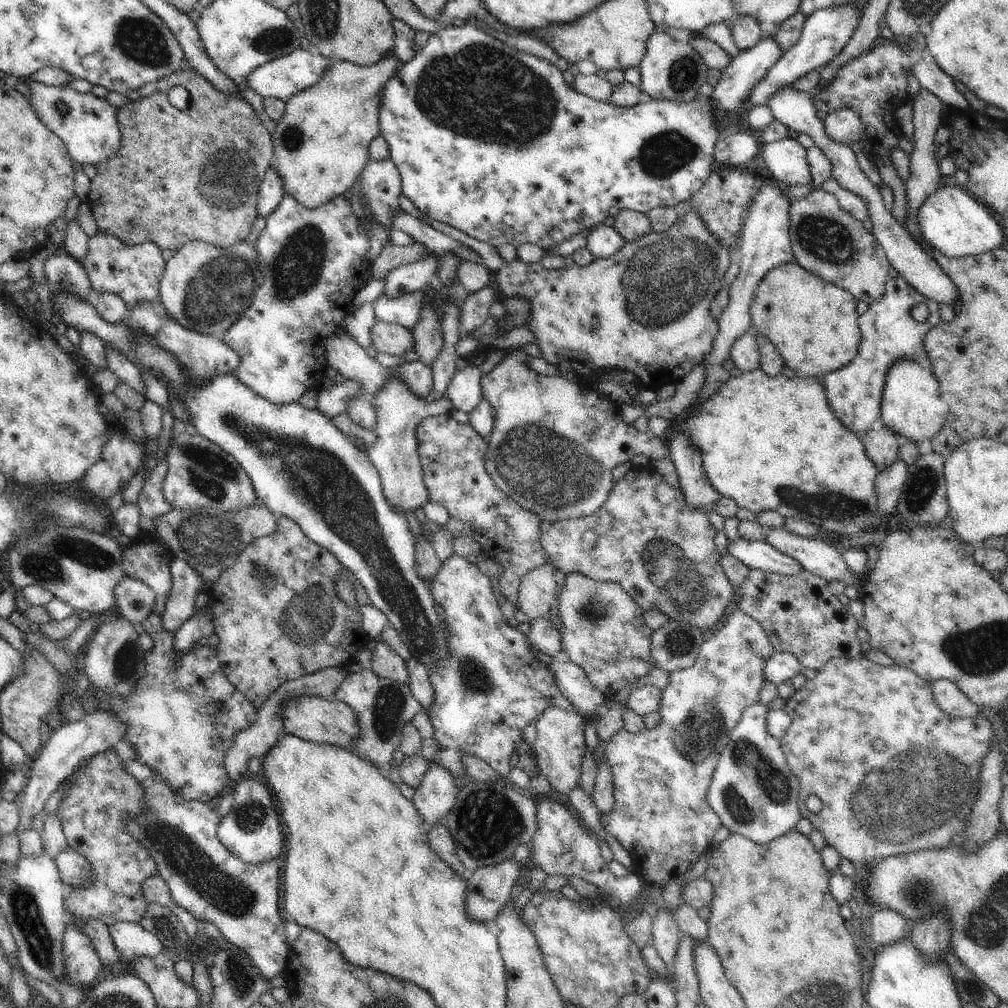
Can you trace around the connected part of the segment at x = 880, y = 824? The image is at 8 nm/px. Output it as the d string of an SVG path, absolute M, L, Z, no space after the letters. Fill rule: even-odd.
M866 655L860 658L845 659L838 657L829 660L816 676L807 681L804 688L797 690L791 697L787 698L783 708L791 718L791 725L786 734L780 739L782 752L787 758L788 766L799 780L799 809L801 816L808 818L812 828L819 830L828 847L835 848L842 859L849 860L856 868L871 864L875 859L886 857L897 857L908 853L917 853L926 849L945 849L953 838L967 825L967 820L977 799L979 787L979 774L983 760L991 751L992 724L982 714L974 718L953 717L944 712L935 702L930 684L916 672L891 665L885 667L874 663ZM810 794L815 794L822 801L822 808L818 813L812 813L806 807L806 799Z

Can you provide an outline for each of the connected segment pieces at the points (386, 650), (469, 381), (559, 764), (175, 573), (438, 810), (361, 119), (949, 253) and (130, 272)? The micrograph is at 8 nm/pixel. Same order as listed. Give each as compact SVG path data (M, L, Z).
M381 642L376 645L371 664L371 669L379 677L392 679L408 686L411 683L405 661L386 643Z
M479 361L472 362L462 371L456 371L450 381L445 400L452 401L453 408L467 412L469 415L482 400Z
M558 707L545 708L535 720L537 734L535 741L530 744L536 755L536 766L539 774L546 776L553 792L566 794L576 786L582 774L582 762L587 750L584 741L585 716L576 711Z
M174 557L171 562L171 593L163 612L165 631L178 632L196 608L196 598L203 591L205 578L186 564L185 560Z
M430 762L428 772L412 799L416 810L429 828L446 822L458 789L453 776L445 768Z
M394 52L388 53L372 66L333 59L331 67L325 70L316 84L301 90L288 100L284 116L277 122L273 134L275 149L272 164L282 177L286 193L311 209L347 194L347 190L369 163L370 143L380 135L379 112L383 106L383 90L388 81L395 77L401 65L401 60Z
M942 186L937 188L921 205L919 211L916 211L917 226L925 240L937 251L945 254L947 257L964 258L967 256L981 255L1000 247L1004 241L1006 232L998 223L994 216L990 216L989 208L976 200L974 195L968 193L965 188L955 186Z
M97 230L89 238L88 254L82 263L91 280L95 297L104 292L117 294L126 303L129 313L136 303L156 301L159 298L165 261L157 244L144 242L143 245L128 246L113 234Z

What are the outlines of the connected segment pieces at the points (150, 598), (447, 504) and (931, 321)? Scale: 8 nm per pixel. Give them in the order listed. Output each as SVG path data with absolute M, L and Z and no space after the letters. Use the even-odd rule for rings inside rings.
M124 576L114 587L114 594L118 612L132 624L143 623L153 611L155 592L141 580Z
M450 413L434 415L422 420L416 427L417 451L422 465L425 485L428 489L428 501L442 504L450 517L463 520L470 526L468 536L479 542L483 554L502 566L502 573L494 579L497 594L517 604L519 584L523 576L549 560L548 553L541 545L541 518L532 511L523 509L514 499L506 496L489 476L485 467L488 442L485 441L470 423L458 423Z
M889 277L884 296L870 303L868 310L858 317L858 326L862 333L856 356L840 370L824 376L823 387L828 404L846 428L860 437L866 436L881 416L884 387L891 368L899 361L926 360L924 339L928 332L942 322L940 318L939 303L912 288L904 277ZM918 302L924 302L929 308L929 316L925 322L918 322L912 317L912 308Z

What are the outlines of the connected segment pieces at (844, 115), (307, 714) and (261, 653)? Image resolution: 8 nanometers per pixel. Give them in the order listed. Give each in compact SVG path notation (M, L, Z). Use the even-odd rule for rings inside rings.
M838 109L830 113L825 121L826 136L834 142L852 145L863 136L863 126L857 112L850 109Z
M302 697L285 704L283 710L284 734L288 733L305 741L328 743L350 749L360 734L356 713L346 704L334 698L332 701L320 697Z
M281 515L277 518L276 530L265 537L257 538L250 541L248 546L239 552L238 558L232 566L222 571L222 574L215 581L212 592L209 595L208 605L212 607L213 615L215 616L215 633L219 636L220 643L216 648L216 654L220 661L220 673L224 673L229 680L231 687L237 688L252 704L256 705L257 710L262 706L262 703L285 682L293 681L294 679L313 675L314 673L326 670L328 667L341 668L347 665L355 665L358 653L366 648L366 645L372 640L371 636L363 629L362 615L357 610L346 606L335 593L334 583L337 578L346 577L353 581L356 591L356 600L359 605L372 604L367 595L365 586L358 580L357 576L353 575L328 549L322 548L313 540L310 540L301 526L298 526L290 517Z

